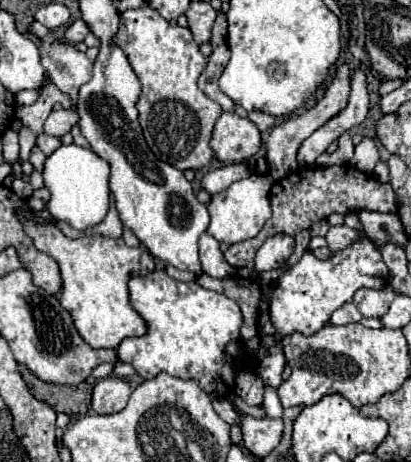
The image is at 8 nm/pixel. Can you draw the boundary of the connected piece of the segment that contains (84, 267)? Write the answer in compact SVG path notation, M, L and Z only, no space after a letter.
M20 213L20 221L22 221L26 233L32 237L36 249L58 261L60 273L62 273L60 303L72 315L78 333L90 347L116 349L118 343L122 343L122 339L126 339L126 337L146 335L146 321L130 307L130 289L128 289L128 283L134 275L148 275L154 271L154 257L144 247L128 247L122 237L110 239L110 237L102 237L102 235L84 235L80 239L68 239L62 235L62 231L54 223L48 223L48 225L32 223L30 213Z

